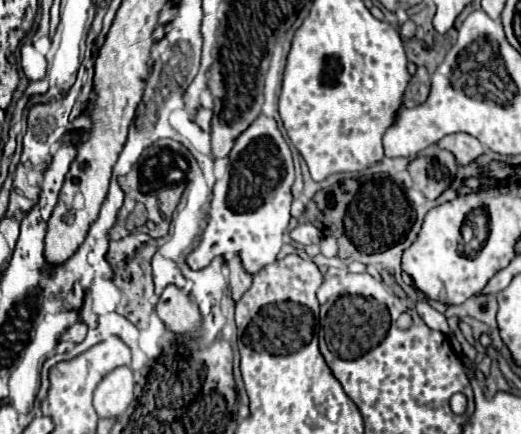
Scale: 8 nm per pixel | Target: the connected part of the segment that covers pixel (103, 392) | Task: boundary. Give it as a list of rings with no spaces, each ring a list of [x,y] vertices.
[[[127,366],[109,372],[93,394],[93,406],[99,418],[117,418],[133,402],[133,372]]]

